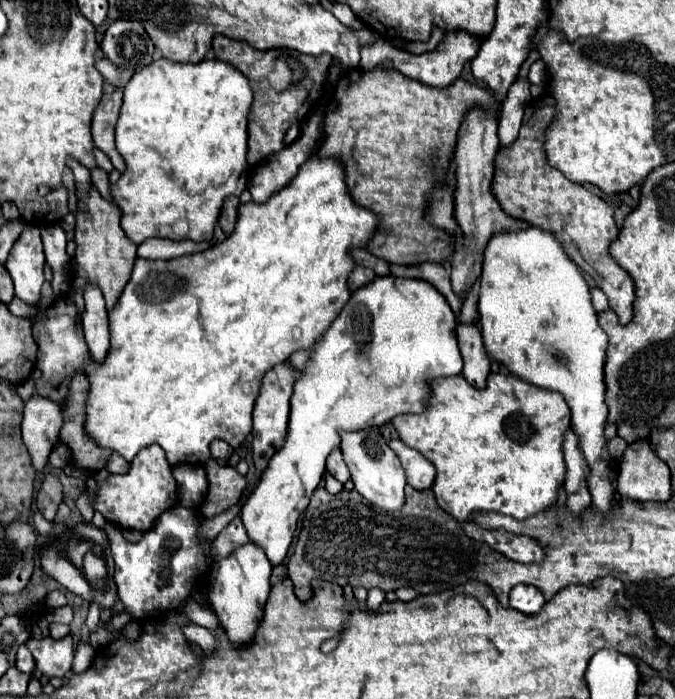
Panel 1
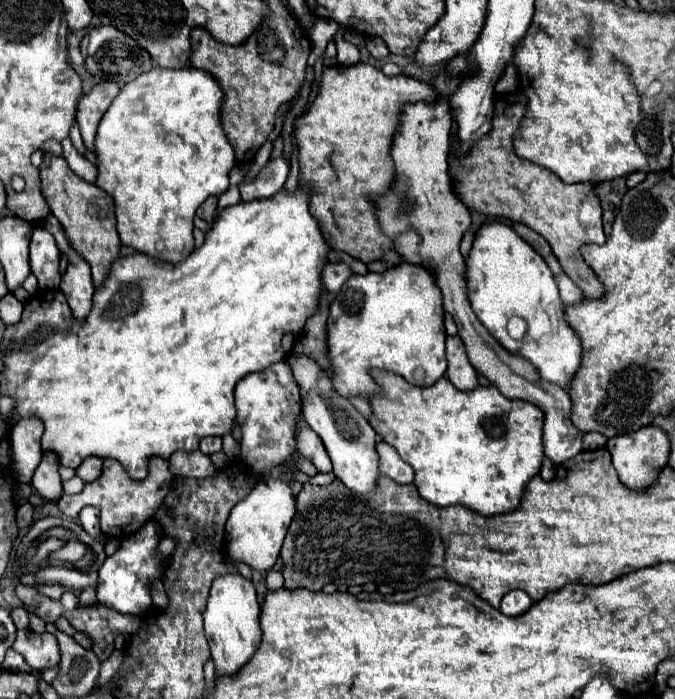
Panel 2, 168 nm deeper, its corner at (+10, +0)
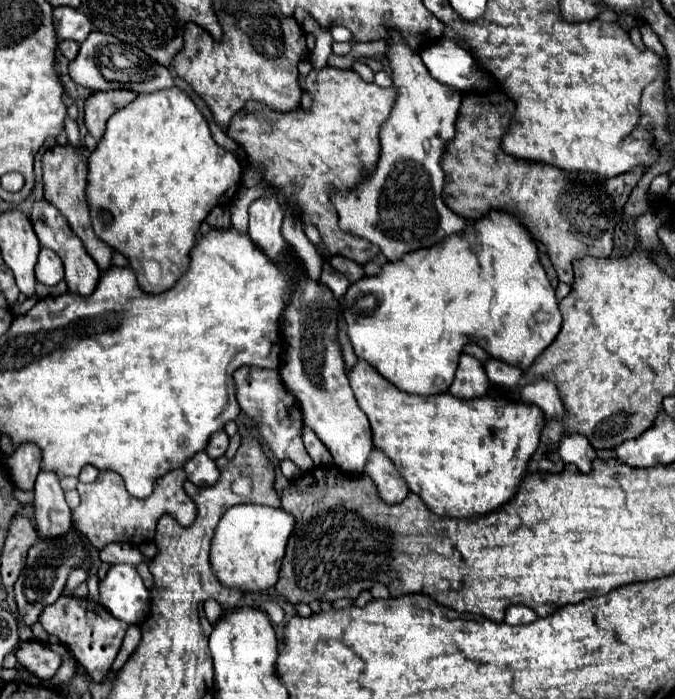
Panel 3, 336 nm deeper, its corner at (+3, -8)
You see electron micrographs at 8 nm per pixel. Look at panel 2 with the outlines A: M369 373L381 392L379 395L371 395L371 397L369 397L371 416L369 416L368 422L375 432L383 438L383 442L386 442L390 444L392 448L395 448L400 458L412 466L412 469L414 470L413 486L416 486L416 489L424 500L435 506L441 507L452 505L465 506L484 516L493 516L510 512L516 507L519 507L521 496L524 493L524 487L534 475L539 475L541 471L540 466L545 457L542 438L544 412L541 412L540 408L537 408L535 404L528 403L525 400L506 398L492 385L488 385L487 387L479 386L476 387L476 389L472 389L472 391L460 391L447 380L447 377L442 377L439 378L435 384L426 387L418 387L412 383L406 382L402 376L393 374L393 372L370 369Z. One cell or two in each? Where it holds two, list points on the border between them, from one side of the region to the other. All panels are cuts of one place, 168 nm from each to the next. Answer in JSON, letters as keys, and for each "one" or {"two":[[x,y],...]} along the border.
{"A":"one"}

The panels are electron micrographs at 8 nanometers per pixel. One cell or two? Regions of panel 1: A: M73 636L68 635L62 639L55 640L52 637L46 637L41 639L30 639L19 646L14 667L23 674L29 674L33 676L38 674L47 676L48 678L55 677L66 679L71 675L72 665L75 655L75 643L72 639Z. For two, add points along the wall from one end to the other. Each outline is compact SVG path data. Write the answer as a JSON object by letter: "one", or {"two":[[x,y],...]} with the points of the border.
{"A":{"two":[[25,642],[34,660],[36,671]]}}

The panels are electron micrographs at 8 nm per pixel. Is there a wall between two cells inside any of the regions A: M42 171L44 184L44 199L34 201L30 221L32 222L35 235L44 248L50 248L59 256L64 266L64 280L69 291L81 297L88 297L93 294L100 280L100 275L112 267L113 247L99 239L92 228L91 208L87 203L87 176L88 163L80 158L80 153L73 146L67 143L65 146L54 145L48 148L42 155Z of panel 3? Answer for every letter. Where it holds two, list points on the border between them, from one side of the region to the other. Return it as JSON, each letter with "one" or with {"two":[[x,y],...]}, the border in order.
{"A":{"two":[[43,199],[46,199],[66,220],[100,273]]}}

